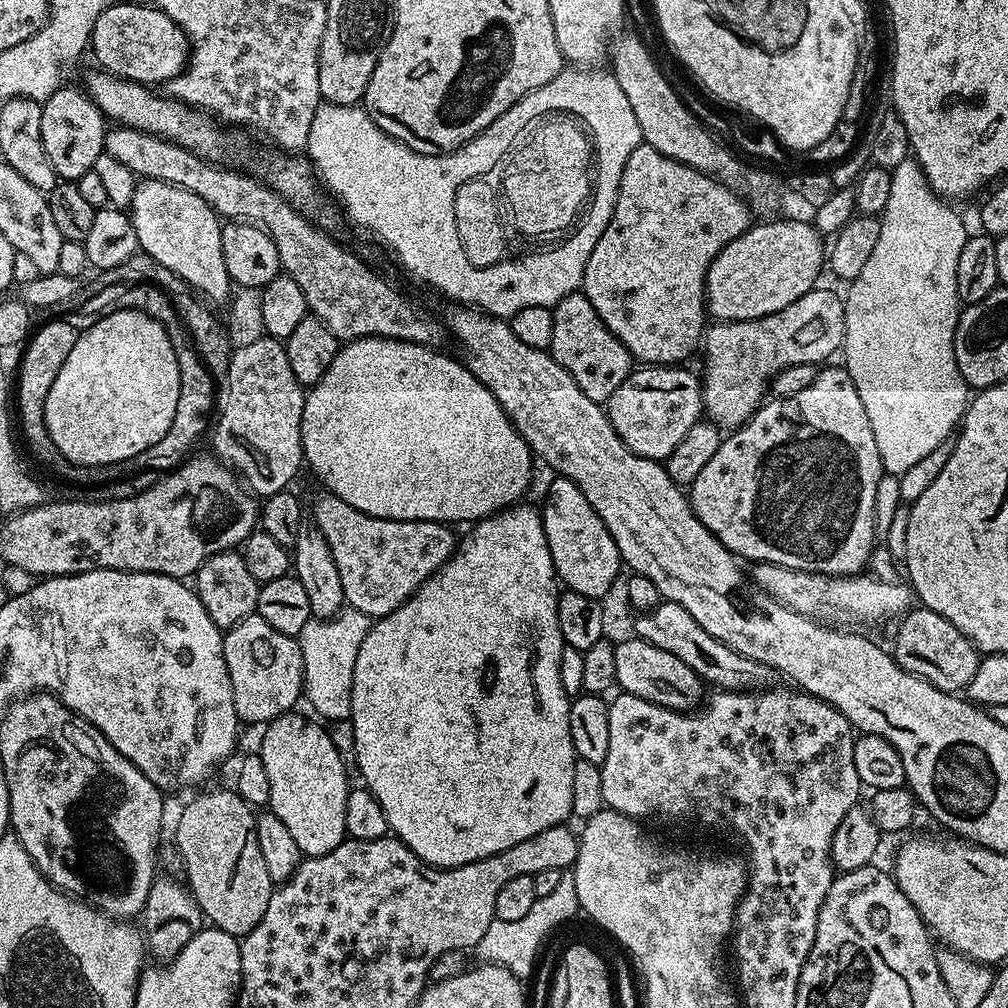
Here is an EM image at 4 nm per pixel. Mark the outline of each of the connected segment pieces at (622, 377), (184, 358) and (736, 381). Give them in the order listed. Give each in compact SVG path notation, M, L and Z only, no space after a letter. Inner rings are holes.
M583 291L571 292L566 298L559 300L552 308L554 318L554 334L550 337L547 351L574 378L578 390L586 394L594 403L603 405L626 382L626 378L634 371L631 354L622 346L618 338L598 318L598 310L590 306Z
M111 284L89 295L89 297L80 308L76 310L75 308L71 309L64 316L66 322L79 332L84 331L94 325L95 322L98 322L98 319L104 317L108 310L112 312L117 312L122 309L138 310L140 313L149 314L155 321L163 325L167 332L168 341L171 342L175 357L178 361L179 376L177 378L177 385L179 388L179 398L182 400L184 400L184 396L188 396L188 392L192 392L192 388L184 388L184 385L181 384L184 376L206 376L210 373L205 363L200 359L200 355L196 351L182 318L178 315L170 297L155 284L133 284L128 287L123 284Z
M823 286L802 294L798 302L790 302L790 306L769 316L713 323L702 340L702 387L707 419L724 430L739 428L760 407L776 373L791 364L819 365L827 356L835 352L837 355L843 346L843 299Z

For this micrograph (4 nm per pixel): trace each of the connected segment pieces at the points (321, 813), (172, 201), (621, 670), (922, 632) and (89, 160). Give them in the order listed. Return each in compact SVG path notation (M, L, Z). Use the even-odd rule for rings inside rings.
M296 710L287 712L285 716L268 721L263 729L258 754L270 777L267 807L282 818L305 857L325 856L346 839L346 798L350 785L342 758L328 737L328 728L298 713Z
M141 179L134 190L134 198L130 205L132 225L138 234L139 251L150 254L154 262L162 262L162 266L172 270L189 284L205 301L227 301L230 296L230 281L226 270L226 258L222 258L221 217L198 194L190 194L190 190L182 190L170 182Z
M631 639L619 641L616 644L614 654L616 684L623 691L634 694L646 702L654 702L663 708L672 708L675 712L695 709L705 695L705 685L702 683L700 675L694 670L690 670L690 666L686 666L686 662L674 658L674 654L666 654L666 650L658 650L658 646L645 640Z
M923 606L905 612L899 624L894 647L897 664L904 671L930 682L938 690L963 693L982 659L976 645L966 638L966 634L962 634L954 622L946 622L942 614L934 614L934 610Z
M61 86L54 95L42 104L42 146L50 166L64 182L74 182L82 174L93 171L96 160L104 155L106 117L93 102L87 91Z

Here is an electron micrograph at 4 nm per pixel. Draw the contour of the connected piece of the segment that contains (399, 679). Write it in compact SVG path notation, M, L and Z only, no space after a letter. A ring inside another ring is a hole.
M521 502L475 521L471 528L472 533L459 541L458 550L439 572L434 573L405 604L398 606L398 610L379 617L369 627L358 650L358 659L354 661L351 721L363 787L378 798L378 806L382 806L382 814L386 814L391 835L436 868L466 866L502 850L510 850L510 846L518 846L518 842L526 842L526 838L534 838L534 834L567 821L572 816L574 802L574 766L578 757L570 738L570 698L566 690L562 690L562 674L558 674L560 655L566 646L558 622L562 592L558 587L554 558L550 558L550 546L546 542L544 517L528 502Z

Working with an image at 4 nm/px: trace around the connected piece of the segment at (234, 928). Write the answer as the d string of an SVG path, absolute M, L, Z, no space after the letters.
M234 790L228 792L204 792L196 796L180 812L176 820L176 848L184 859L184 872L188 875L186 887L204 914L204 919L213 928L221 928L226 934L243 938L262 922L266 906L272 897L274 887L262 850L258 850L256 833L257 813L251 804Z

